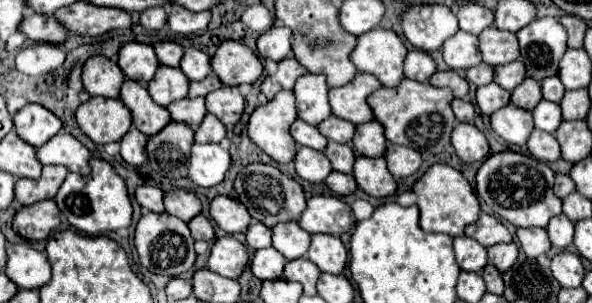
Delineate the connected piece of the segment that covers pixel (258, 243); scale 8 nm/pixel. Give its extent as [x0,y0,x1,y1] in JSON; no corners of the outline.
[246,223,272,249]

